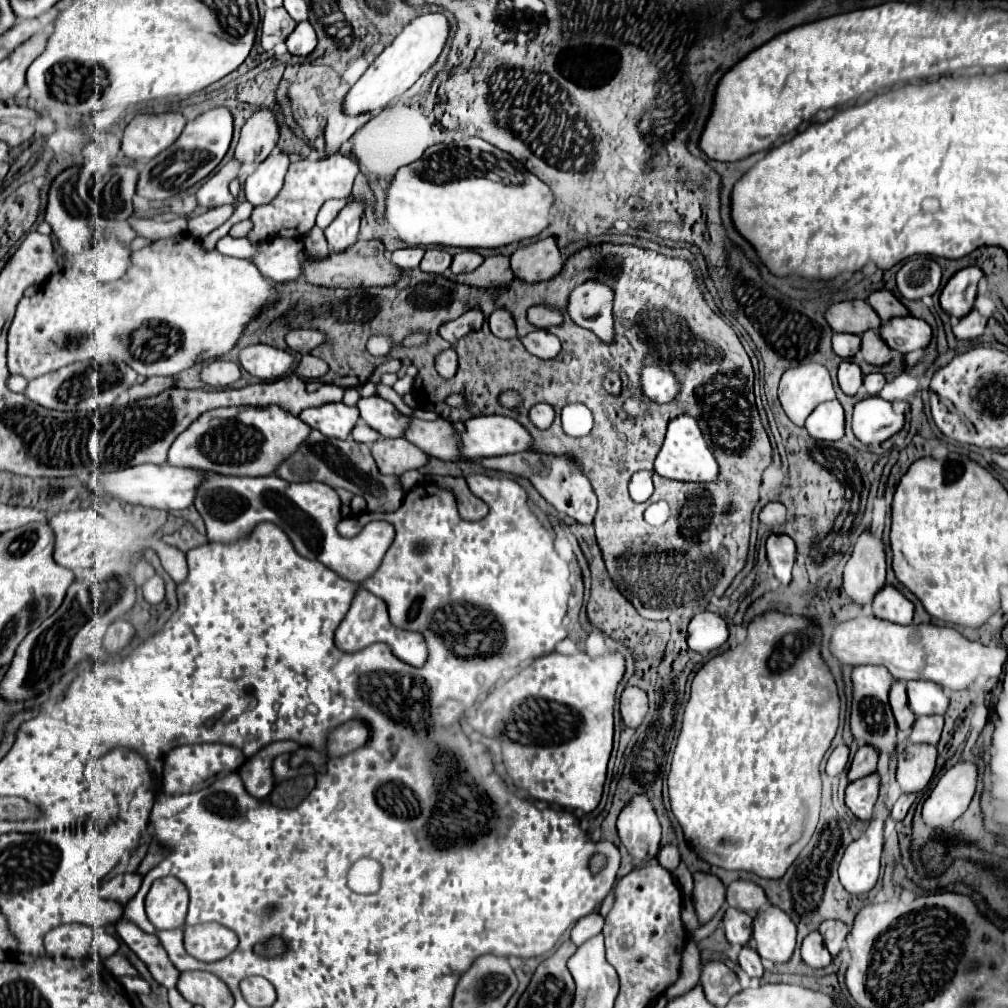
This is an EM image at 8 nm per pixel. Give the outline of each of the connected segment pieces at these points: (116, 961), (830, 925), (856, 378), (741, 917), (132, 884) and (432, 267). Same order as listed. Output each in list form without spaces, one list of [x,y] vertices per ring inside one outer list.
[[[113,955],[113,957],[105,959],[103,965],[105,965],[105,969],[107,969],[109,973],[113,973],[115,977],[121,977],[121,975],[137,975],[137,971],[129,965],[129,961],[123,959],[123,957],[119,957],[119,955]]]
[[[829,919],[829,921],[823,921],[823,923],[821,923],[819,933],[821,933],[823,943],[825,943],[825,947],[829,949],[829,953],[831,953],[833,957],[837,957],[839,951],[843,949],[843,945],[845,945],[845,937],[847,937],[849,931],[847,931],[847,925],[845,925],[845,923]]]
[[[843,361],[839,365],[839,387],[841,387],[841,391],[845,395],[855,395],[857,389],[861,387],[861,383],[863,383],[861,369],[851,361]]]
[[[727,909],[725,913],[725,919],[723,919],[723,927],[725,927],[725,935],[727,935],[727,941],[731,945],[737,945],[737,947],[745,947],[749,945],[751,941],[751,929],[753,929],[753,917],[739,911],[739,909]]]
[[[125,873],[125,875],[115,875],[111,881],[103,883],[99,887],[99,895],[103,899],[111,899],[117,901],[119,905],[127,905],[131,901],[131,897],[135,895],[135,891],[141,885],[141,875],[137,873]]]
[[[427,249],[421,261],[421,271],[425,273],[443,273],[451,265],[451,255],[445,249]]]

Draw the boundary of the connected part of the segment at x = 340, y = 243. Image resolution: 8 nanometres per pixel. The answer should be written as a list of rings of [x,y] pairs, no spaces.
[[[351,201],[347,207],[341,209],[335,221],[325,229],[325,239],[333,253],[341,253],[357,241],[361,215],[363,215],[363,203]]]

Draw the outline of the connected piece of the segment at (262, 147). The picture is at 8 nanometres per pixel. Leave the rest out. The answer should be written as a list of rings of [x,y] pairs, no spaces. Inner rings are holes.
[[[259,109],[241,129],[234,156],[241,161],[239,182],[243,187],[246,178],[257,169],[261,161],[277,145],[279,131],[275,115],[269,109]]]

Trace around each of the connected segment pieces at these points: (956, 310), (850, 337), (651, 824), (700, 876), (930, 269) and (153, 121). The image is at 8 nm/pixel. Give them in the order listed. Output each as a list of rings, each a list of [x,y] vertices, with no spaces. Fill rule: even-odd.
[[[965,267],[957,271],[947,285],[943,287],[939,295],[941,307],[953,315],[953,317],[963,317],[973,309],[973,301],[977,295],[977,283],[983,277],[983,271],[979,267]]]
[[[833,333],[833,351],[843,357],[849,359],[853,355],[857,355],[861,347],[861,337],[853,335],[853,333]]]
[[[645,795],[633,797],[617,819],[619,839],[635,861],[651,861],[659,853],[661,825]]]
[[[695,873],[695,891],[693,891],[693,905],[699,917],[699,923],[705,925],[711,917],[719,911],[725,901],[725,887],[723,883],[707,873]]]
[[[913,257],[897,271],[897,289],[905,299],[933,295],[941,285],[941,267],[931,257]]]
[[[181,113],[137,115],[125,127],[121,151],[131,161],[151,161],[177,141],[177,137],[183,133],[185,123],[187,121]]]

